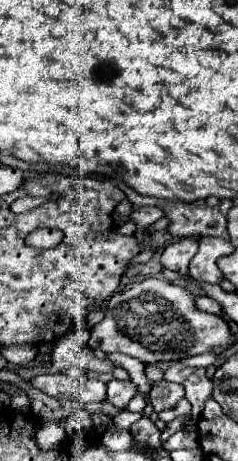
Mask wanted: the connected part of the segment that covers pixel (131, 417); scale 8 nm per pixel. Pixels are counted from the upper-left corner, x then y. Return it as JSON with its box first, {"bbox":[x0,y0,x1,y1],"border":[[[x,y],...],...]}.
{"bbox":[109,410,141,430],"border":[[[123,410],[123,412],[113,414],[113,416],[109,416],[109,418],[111,418],[111,422],[113,422],[113,426],[115,426],[115,428],[119,428],[119,430],[129,430],[129,428],[131,428],[131,424],[133,424],[133,422],[137,422],[137,420],[141,418],[141,412],[131,414],[131,412]]]}

